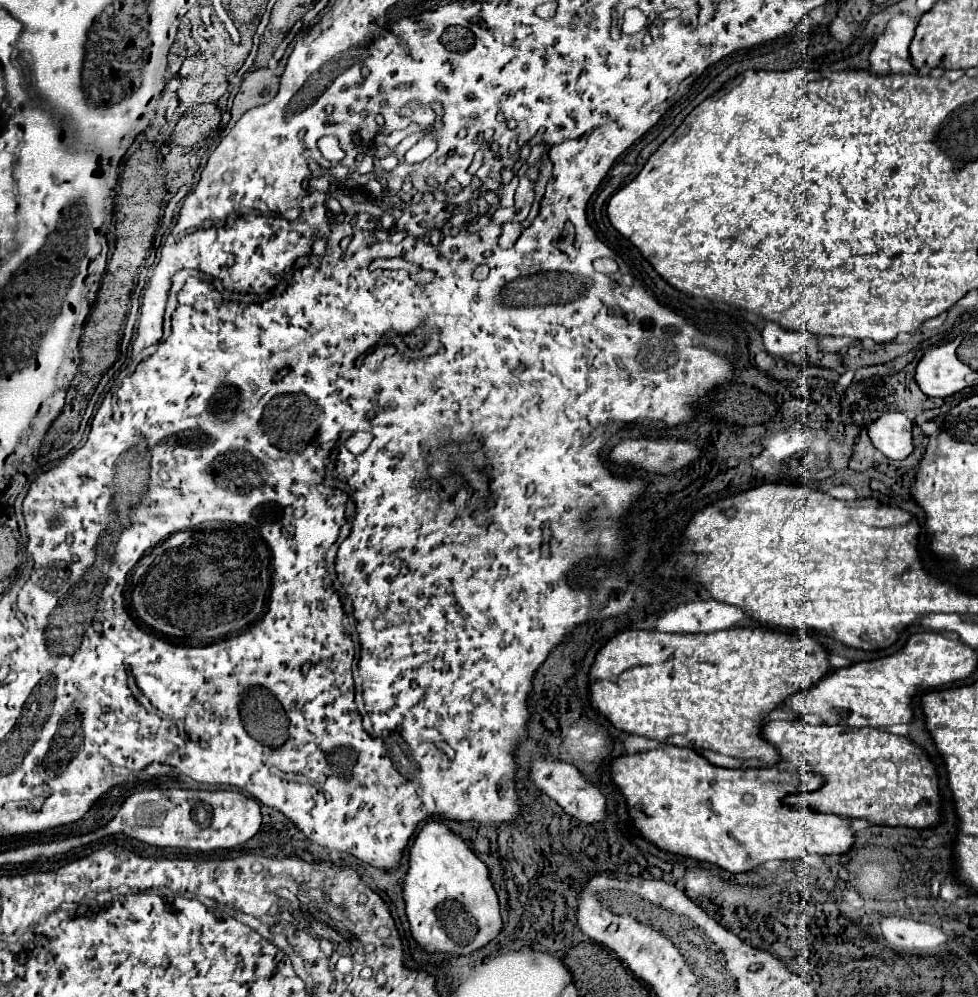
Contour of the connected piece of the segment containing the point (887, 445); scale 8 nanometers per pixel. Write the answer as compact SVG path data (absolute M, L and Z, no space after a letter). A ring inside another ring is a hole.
M887 411L867 431L873 445L889 459L903 461L915 451L913 421L905 413Z

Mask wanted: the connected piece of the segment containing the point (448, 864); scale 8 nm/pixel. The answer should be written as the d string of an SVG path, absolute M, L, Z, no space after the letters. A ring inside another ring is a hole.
M427 821L419 831L409 853L403 895L411 935L429 953L469 955L485 947L501 931L499 901L487 867L469 851L461 837L449 831L445 821Z

